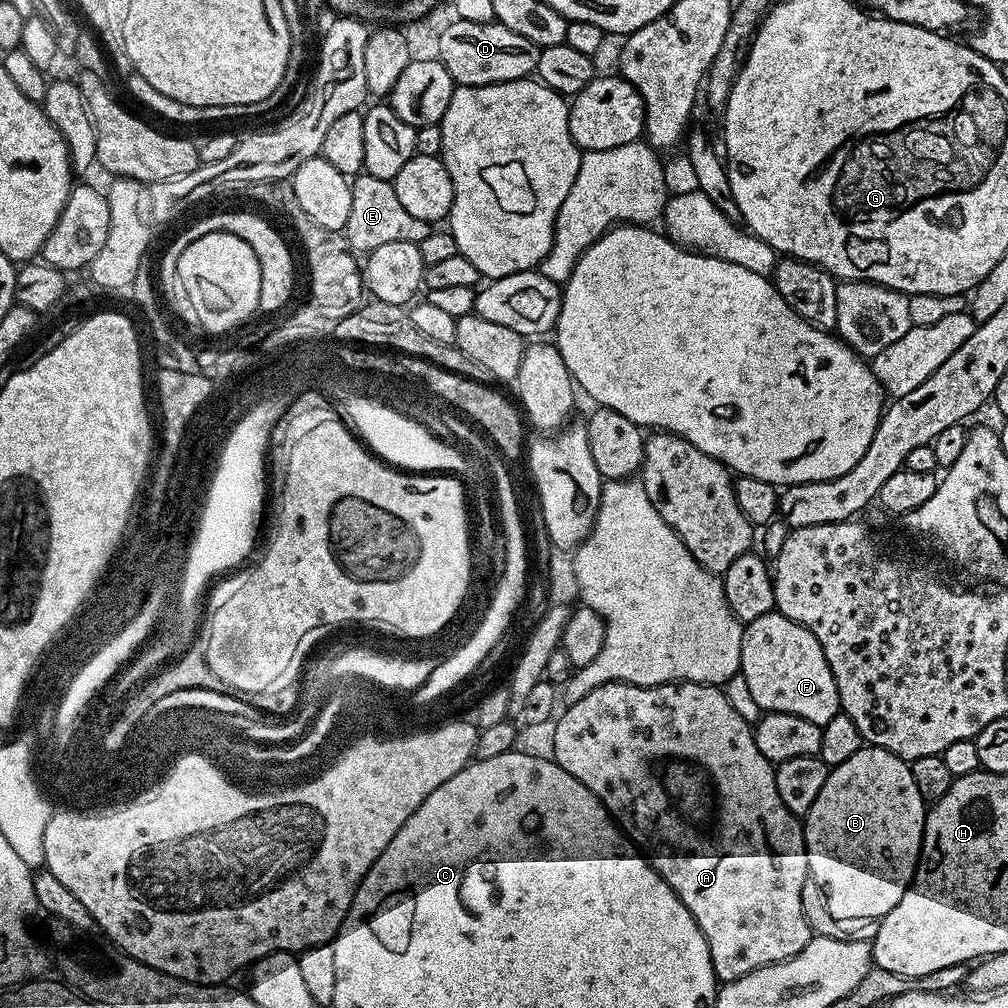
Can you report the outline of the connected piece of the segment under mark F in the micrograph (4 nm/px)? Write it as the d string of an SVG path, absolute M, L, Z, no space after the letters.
M773 610L744 624L739 675L744 676L744 688L749 698L760 707L761 713L794 714L798 718L806 718L806 722L823 726L841 711L838 686L834 686L834 674L830 674L830 666L826 662L826 654L822 654L822 646L818 646L818 638L814 638L804 624L786 618L781 612Z

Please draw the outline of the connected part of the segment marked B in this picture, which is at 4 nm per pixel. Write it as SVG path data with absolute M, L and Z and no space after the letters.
M863 746L854 755L833 767L826 778L826 786L822 786L818 798L814 798L814 806L810 806L808 815L803 817L804 845L808 847L808 871L810 880L821 888L821 894L826 900L826 906L835 919L841 922L859 922L864 919L881 921L898 902L902 902L902 894L912 885L916 877L916 864L920 860L920 847L924 841L924 817L926 815L926 801L918 790L918 782L914 782L914 774L911 767L905 761L899 760L894 754L890 754L881 748Z

